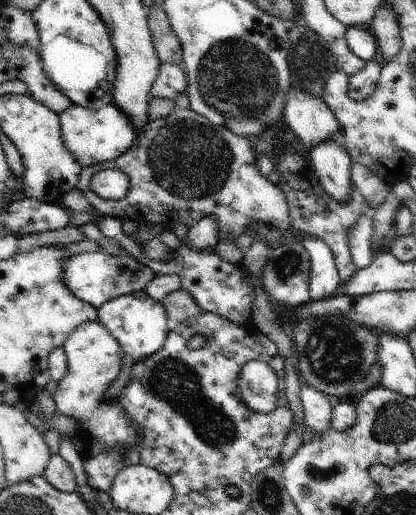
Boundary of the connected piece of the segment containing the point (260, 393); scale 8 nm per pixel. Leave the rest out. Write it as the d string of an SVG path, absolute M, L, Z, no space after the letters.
M263 361L248 362L239 373L238 385L242 399L255 412L275 410L279 395L278 374Z

